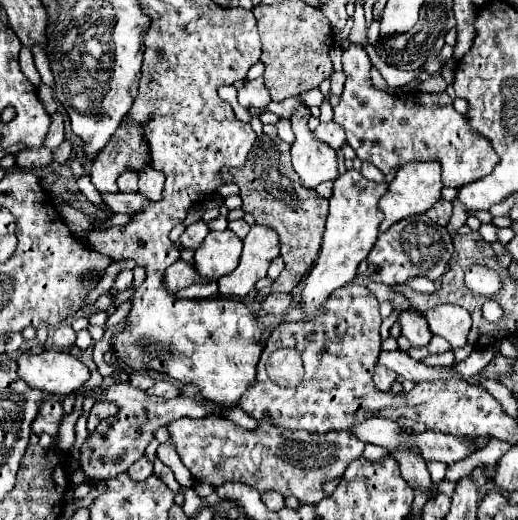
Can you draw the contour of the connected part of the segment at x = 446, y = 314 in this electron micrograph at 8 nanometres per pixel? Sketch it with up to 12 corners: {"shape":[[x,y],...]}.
{"shape":[[459,305],[429,309],[433,335],[467,345],[469,313]]}

